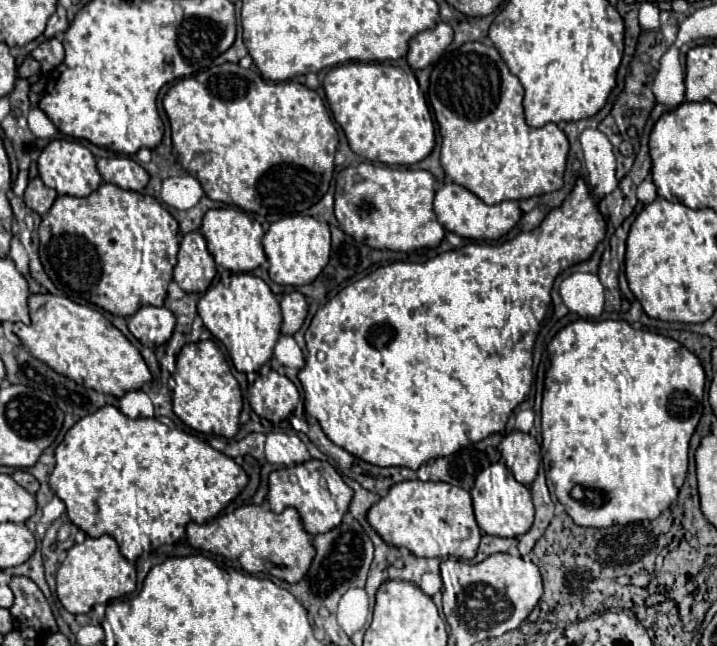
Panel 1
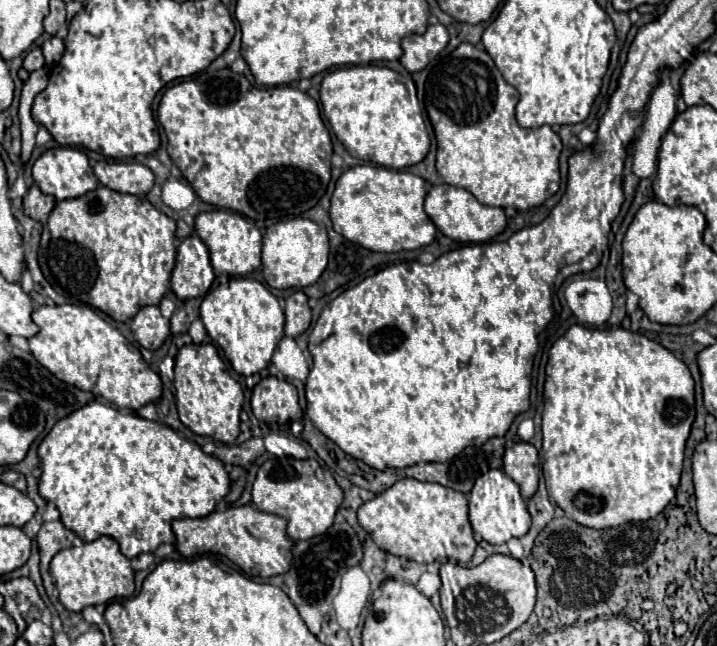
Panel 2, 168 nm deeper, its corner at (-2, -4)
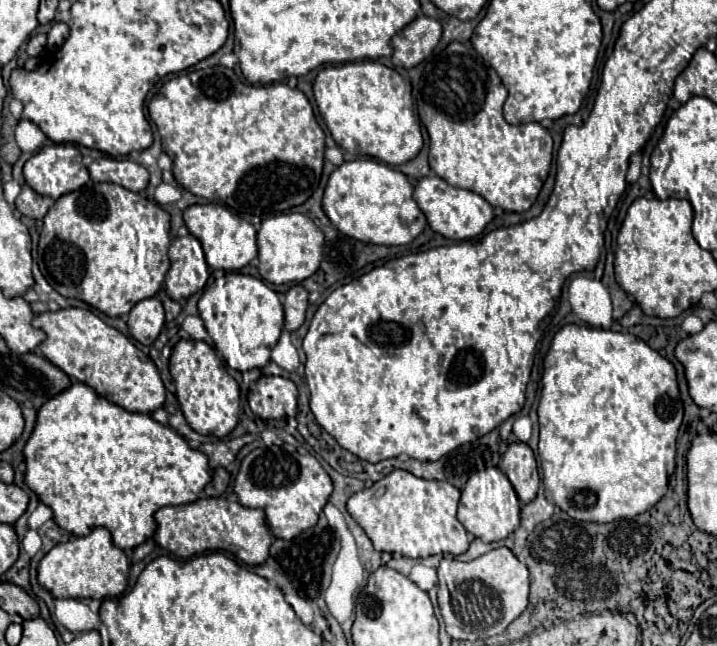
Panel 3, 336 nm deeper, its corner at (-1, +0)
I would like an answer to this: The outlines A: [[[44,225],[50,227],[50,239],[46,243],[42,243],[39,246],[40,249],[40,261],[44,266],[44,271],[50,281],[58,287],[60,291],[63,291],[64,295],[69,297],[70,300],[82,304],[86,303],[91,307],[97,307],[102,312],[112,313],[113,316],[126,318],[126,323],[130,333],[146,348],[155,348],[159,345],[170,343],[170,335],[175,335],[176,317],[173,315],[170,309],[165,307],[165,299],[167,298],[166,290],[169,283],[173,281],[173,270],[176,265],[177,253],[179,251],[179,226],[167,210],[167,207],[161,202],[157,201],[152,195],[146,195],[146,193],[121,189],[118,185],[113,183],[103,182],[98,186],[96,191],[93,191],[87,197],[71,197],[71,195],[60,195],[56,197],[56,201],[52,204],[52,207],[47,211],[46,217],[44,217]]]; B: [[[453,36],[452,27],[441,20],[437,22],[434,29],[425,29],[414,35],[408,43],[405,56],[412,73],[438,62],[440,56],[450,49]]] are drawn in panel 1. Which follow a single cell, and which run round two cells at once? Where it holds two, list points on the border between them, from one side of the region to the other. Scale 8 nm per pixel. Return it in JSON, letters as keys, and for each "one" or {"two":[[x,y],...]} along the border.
{"A":{"two":[[164,306],[146,304],[140,306],[126,318]]},"B":"one"}

